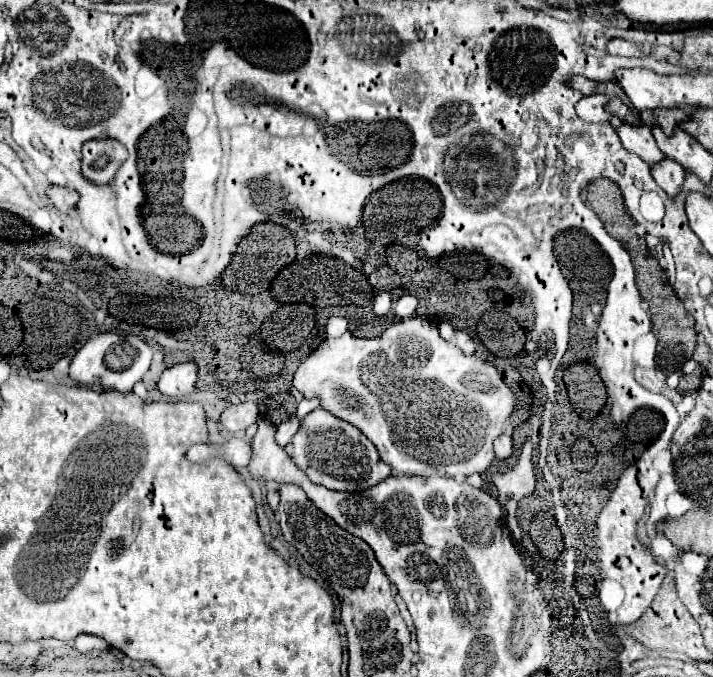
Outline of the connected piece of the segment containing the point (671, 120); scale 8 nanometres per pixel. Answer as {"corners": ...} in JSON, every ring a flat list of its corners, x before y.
{"corners":[[657,108,653,110,653,116,655,116,655,122,661,126,661,130,665,134,671,134,681,120,689,118,689,112,681,108]]}

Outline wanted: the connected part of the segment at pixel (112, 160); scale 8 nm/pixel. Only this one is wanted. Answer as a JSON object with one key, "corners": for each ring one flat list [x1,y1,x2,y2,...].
{"corners":[[111,138,89,140,83,146,83,176,95,184,107,184,125,160,127,148,121,142]]}

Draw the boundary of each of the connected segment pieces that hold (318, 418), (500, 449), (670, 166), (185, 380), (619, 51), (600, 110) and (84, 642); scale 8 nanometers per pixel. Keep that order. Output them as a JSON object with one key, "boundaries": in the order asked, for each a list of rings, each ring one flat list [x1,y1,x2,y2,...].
{"boundaries":[[[317,408,301,420,301,428,293,436,289,448,293,462,309,476,309,480,329,490,363,492,391,474,391,466,379,458,377,448,363,436,363,432,325,408]],[[501,434,501,436,495,440,495,454,497,454,497,458,505,460,505,458,509,458,509,456,511,456,511,452,513,452,513,442,511,442,511,436]],[[665,158,657,164,651,166,651,174,655,178,655,182,673,198,679,190,681,190,681,184,685,180,685,168,681,164,677,164,675,160,671,158]],[[179,362,167,368,161,374,157,388,167,398,185,398,195,390,197,380,197,364,195,362]],[[611,38,607,42,607,50,613,56,643,56,643,48,639,44,623,38]],[[589,94,589,96,583,96,577,104,575,104,575,110,579,114,579,118,587,120,587,122,607,122,611,118,611,112,607,108,607,102,609,98,605,94]],[[83,634,83,636,79,636,79,638,75,640,75,648,77,648,79,652,93,652,93,650,101,652,101,650,109,648,109,644,107,644,107,642,103,642,101,638,97,638,97,636]]]}

